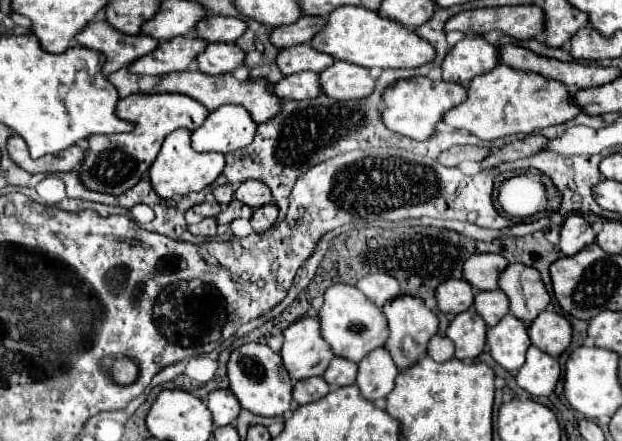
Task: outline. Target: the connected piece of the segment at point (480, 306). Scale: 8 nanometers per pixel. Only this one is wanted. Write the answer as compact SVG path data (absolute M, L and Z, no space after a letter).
M501 290L477 292L473 306L475 306L477 314L483 316L487 326L495 326L509 312L509 300Z

